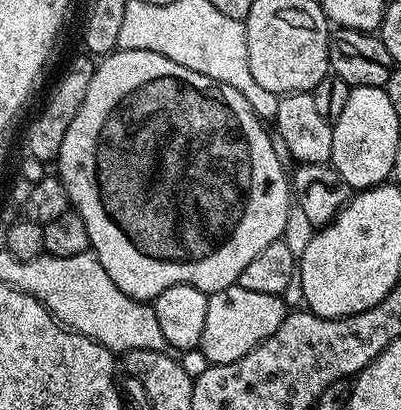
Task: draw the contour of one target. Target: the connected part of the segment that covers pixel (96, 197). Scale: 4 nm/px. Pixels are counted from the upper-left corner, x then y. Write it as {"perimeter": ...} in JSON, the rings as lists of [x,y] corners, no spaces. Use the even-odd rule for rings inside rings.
{"perimeter":[[[124,48],[109,53],[95,67],[92,82],[84,94],[84,102],[76,118],[72,118],[72,126],[68,126],[68,134],[58,151],[56,172],[66,188],[73,211],[80,214],[88,230],[90,248],[104,270],[108,270],[108,278],[112,278],[112,282],[116,282],[124,294],[134,300],[150,302],[168,290],[168,286],[177,284],[196,286],[196,290],[207,294],[233,288],[240,278],[240,270],[244,270],[244,266],[248,266],[248,262],[252,262],[252,258],[256,258],[264,246],[283,239],[282,231],[290,220],[290,208],[292,212],[292,184],[288,172],[282,169],[283,157],[272,136],[270,141],[266,128],[267,125],[258,119],[240,90],[232,90],[232,86],[216,82],[196,70],[188,70],[188,66],[180,66],[172,62],[172,58],[164,58],[164,54]]]}

